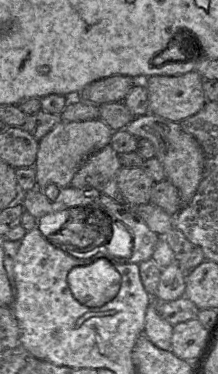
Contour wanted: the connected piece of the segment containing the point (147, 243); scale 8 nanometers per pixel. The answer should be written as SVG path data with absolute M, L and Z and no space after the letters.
M120 204L120 209L111 218L124 224L132 234L133 255L129 263L139 264L150 259L161 236L153 232L128 204Z

